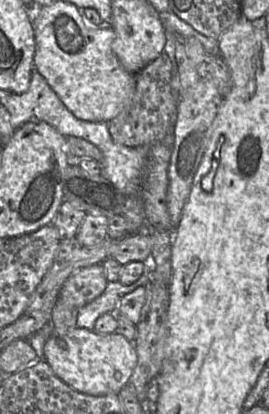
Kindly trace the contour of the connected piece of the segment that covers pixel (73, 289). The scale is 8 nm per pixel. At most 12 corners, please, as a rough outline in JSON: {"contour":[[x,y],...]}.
{"contour":[[103,265],[72,274],[57,300],[79,309],[107,284]]}

